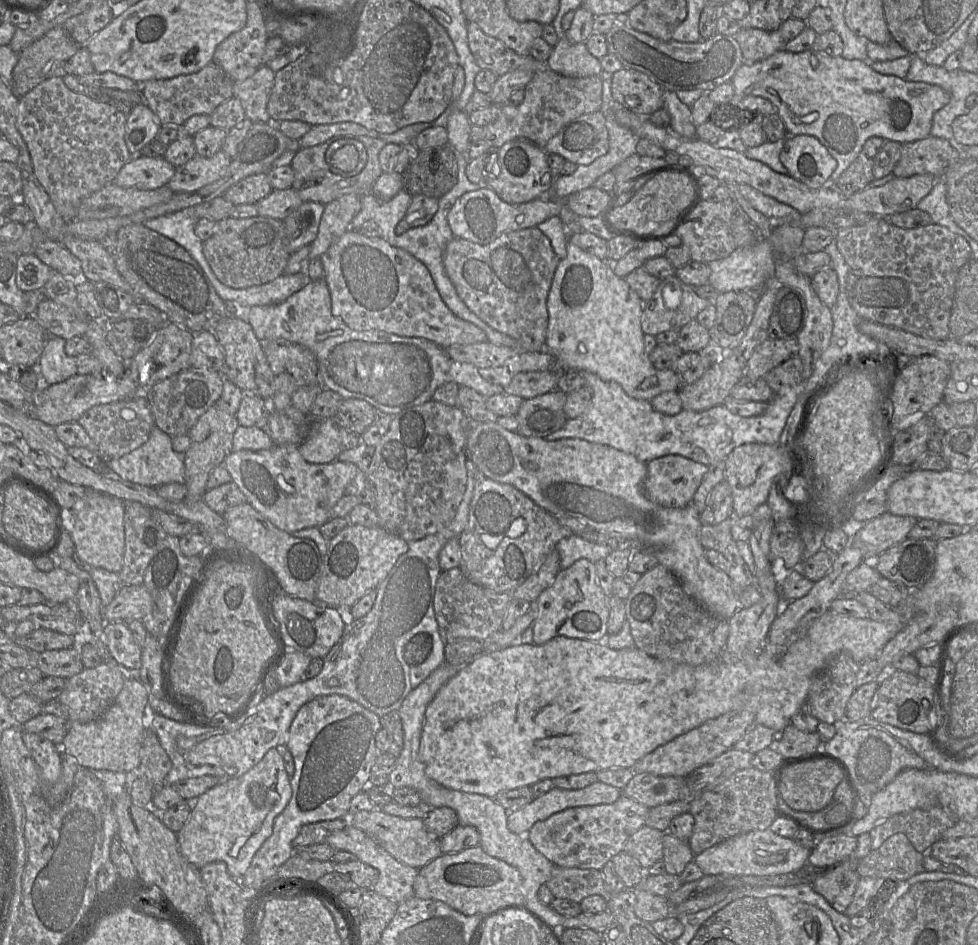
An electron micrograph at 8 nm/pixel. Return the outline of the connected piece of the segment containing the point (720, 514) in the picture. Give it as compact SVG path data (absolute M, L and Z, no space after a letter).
M722 481L710 492L700 521L702 525L716 525L730 516L734 516L732 490L726 481Z

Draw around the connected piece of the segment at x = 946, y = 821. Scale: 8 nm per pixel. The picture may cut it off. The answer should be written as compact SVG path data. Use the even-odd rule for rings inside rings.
M941 807L916 809L893 815L870 832L871 850L878 849L894 834L904 834L916 851L926 854L943 832L953 827L956 819Z

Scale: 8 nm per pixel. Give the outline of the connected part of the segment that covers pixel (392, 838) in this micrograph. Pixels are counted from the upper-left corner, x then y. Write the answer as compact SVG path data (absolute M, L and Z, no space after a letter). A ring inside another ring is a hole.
M375 808L351 815L349 824L368 834L397 861L410 867L421 869L442 855L440 839L427 830L424 819L404 819Z

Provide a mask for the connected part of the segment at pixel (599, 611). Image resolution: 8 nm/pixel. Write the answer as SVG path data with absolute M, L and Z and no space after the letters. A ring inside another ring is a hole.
M586 558L561 569L554 582L536 599L538 614L533 623L533 643L542 645L557 636L599 641L607 637L608 597L597 582L595 563Z

